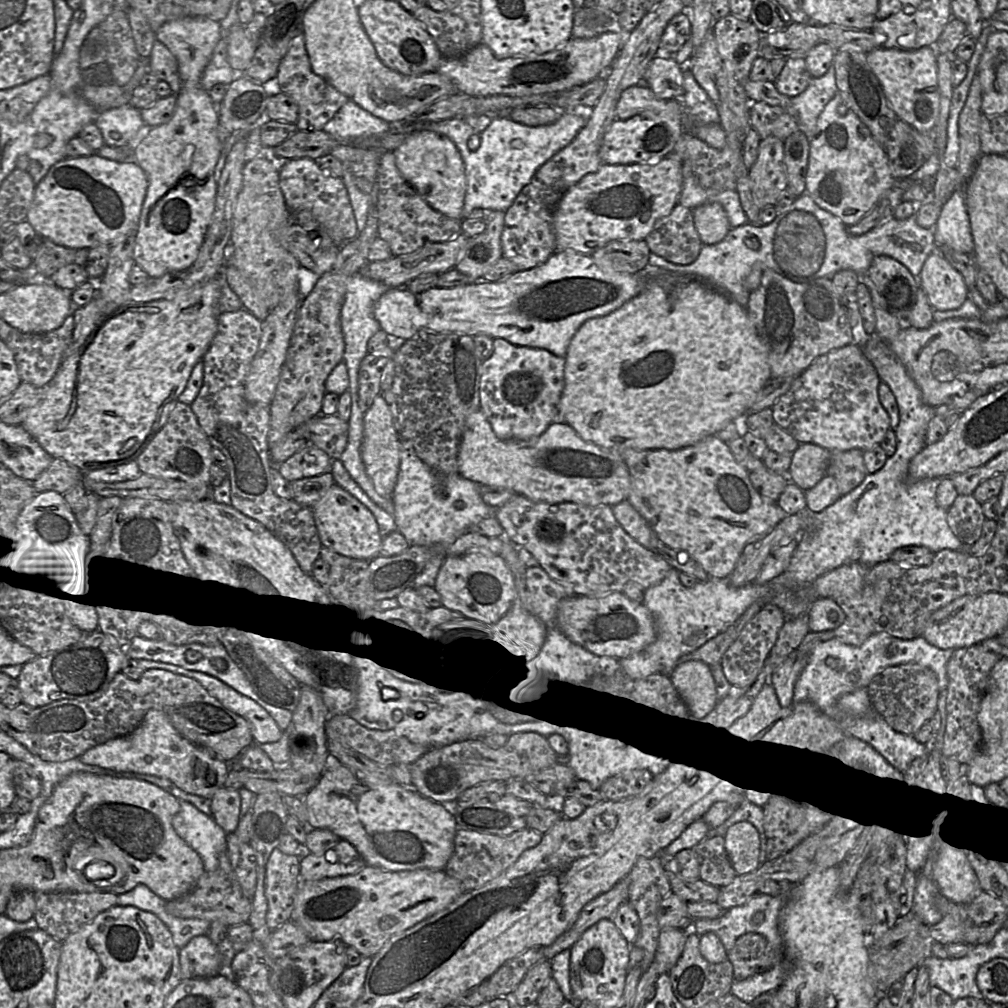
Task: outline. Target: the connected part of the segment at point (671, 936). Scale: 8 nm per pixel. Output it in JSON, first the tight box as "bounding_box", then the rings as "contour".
{"bounding_box":[655,928,689,973],"contour":[[[679,928],[661,929],[659,944],[655,955],[659,973],[668,973],[680,958],[689,932]]]}

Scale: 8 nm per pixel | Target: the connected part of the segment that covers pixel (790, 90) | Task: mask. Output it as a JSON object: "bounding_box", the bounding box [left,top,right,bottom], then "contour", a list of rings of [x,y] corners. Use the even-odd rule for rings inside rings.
{"bounding_box":[774,58,812,98],"contour":[[[787,58],[786,64],[774,85],[778,92],[790,98],[803,93],[808,87],[812,76],[807,69],[805,59]]]}

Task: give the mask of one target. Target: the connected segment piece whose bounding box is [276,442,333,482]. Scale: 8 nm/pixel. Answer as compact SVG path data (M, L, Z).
M308 442L303 449L276 467L285 480L293 482L328 473L332 461L326 452L316 447L312 442Z

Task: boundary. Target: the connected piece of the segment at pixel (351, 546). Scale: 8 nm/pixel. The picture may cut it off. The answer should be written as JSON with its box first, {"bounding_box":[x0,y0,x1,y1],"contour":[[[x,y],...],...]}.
{"bounding_box":[311,483,383,561],"contour":[[[333,483],[311,509],[322,547],[349,558],[367,561],[380,555],[383,537],[374,515],[345,489]]]}

